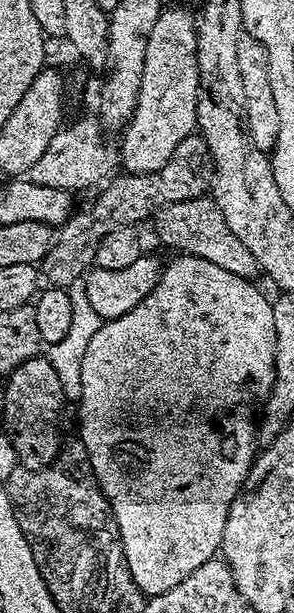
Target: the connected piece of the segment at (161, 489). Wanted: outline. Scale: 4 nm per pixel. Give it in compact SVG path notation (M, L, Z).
M184 254L172 258L174 260L170 264L166 263L162 267L155 288L143 298L143 302L139 302L139 306L135 306L135 310L127 310L127 314L119 318L104 321L99 334L91 338L87 354L83 354L83 390L79 401L79 439L83 446L87 446L95 478L109 505L113 507L113 517L119 526L123 554L127 558L131 578L146 597L158 596L171 590L171 586L179 586L179 582L183 582L191 570L203 566L203 562L218 555L223 526L227 526L227 510L231 510L231 502L235 502L241 487L245 485L249 468L255 459L255 413L264 405L275 382L275 314L270 297L265 297L253 280L244 280L239 274L231 274L231 270L223 270L215 266L215 262L207 262L207 258Z

